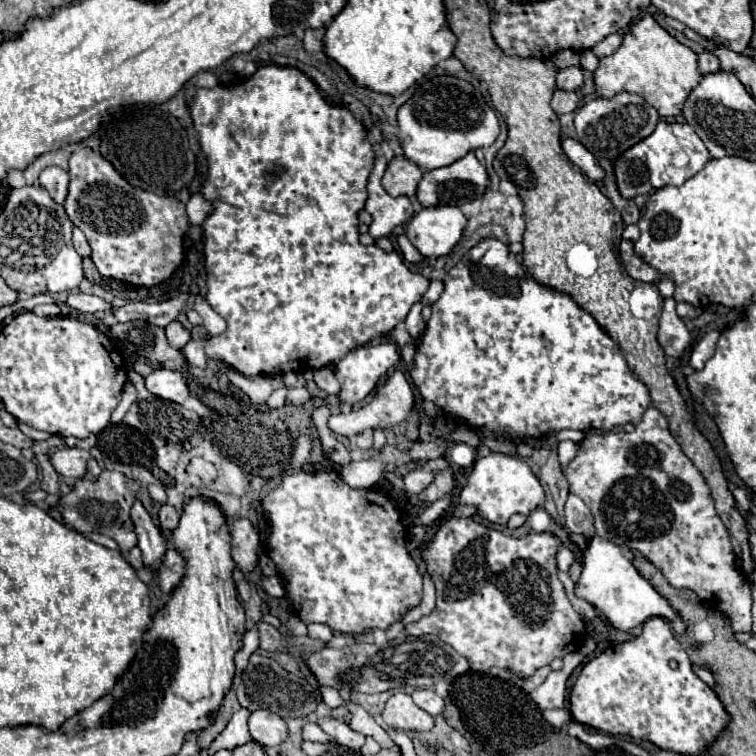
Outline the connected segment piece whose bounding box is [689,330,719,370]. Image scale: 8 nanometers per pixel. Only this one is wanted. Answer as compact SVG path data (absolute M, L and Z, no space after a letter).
M709 330L709 332L701 338L701 342L699 342L699 344L693 348L693 352L691 352L689 364L691 364L693 370L703 370L705 362L713 356L713 350L715 350L715 346L717 346L717 340L719 340L719 330Z

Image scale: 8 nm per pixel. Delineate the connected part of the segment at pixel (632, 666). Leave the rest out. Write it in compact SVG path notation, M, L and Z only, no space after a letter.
M649 618L637 638L611 644L587 662L571 688L569 710L583 726L649 740L679 754L699 754L729 722L721 700L693 672L687 652L663 618Z

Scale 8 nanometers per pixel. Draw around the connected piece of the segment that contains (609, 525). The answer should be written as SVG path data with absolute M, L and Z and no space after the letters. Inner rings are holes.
M649 406L633 432L589 434L579 444L575 460L565 468L565 478L569 492L577 494L591 508L599 538L641 552L661 570L673 588L693 590L701 602L715 604L711 608L721 610L731 620L735 632L751 632L751 582L737 566L731 534L715 512L711 490L701 472L683 454L667 428L665 416L657 408Z

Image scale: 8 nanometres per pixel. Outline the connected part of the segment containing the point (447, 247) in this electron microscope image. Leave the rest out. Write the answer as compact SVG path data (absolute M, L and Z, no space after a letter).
M457 206L423 208L409 220L405 234L421 256L439 258L449 254L461 240L465 224L467 218Z

